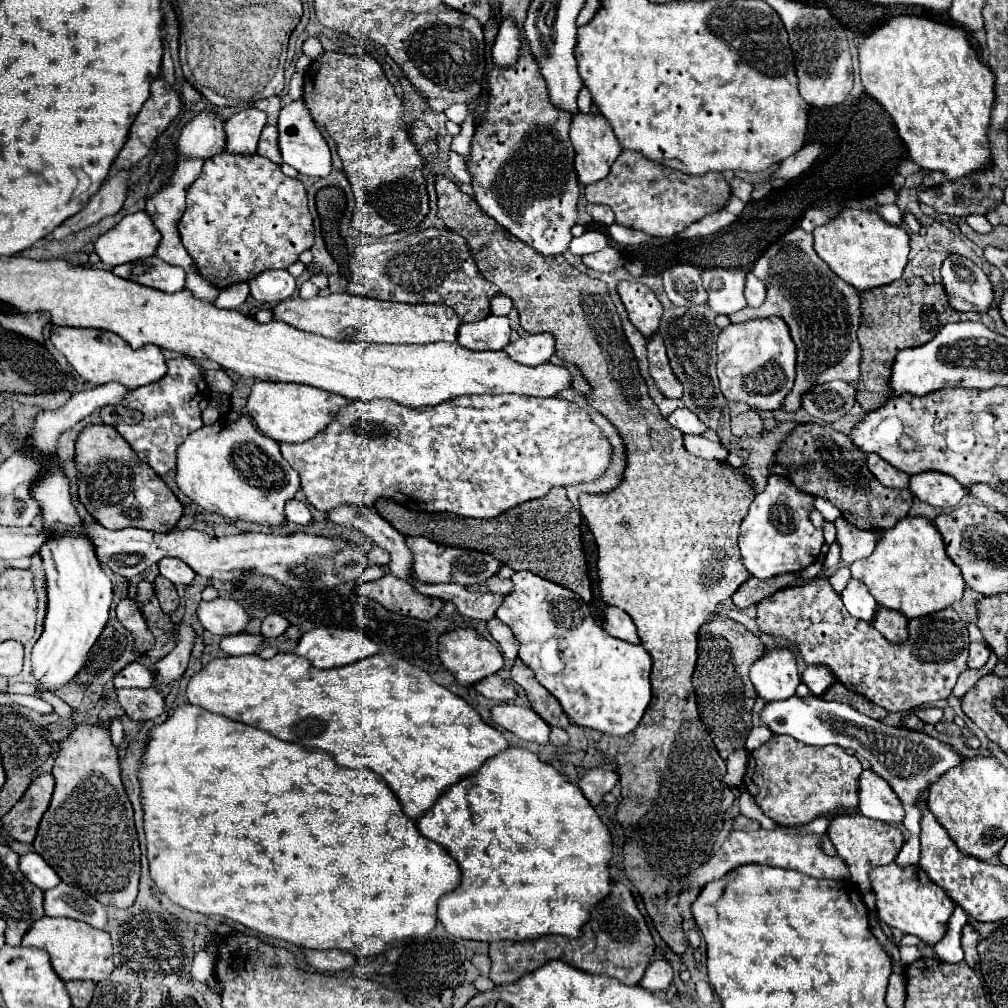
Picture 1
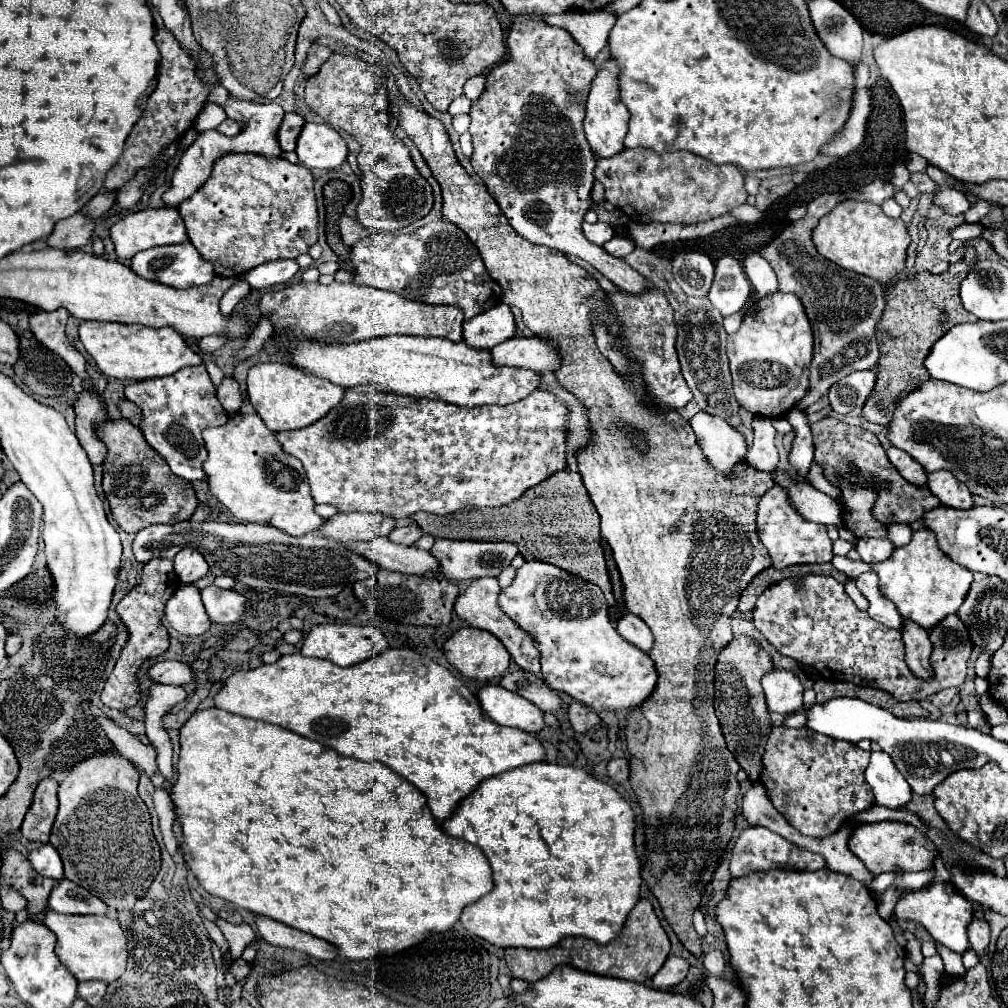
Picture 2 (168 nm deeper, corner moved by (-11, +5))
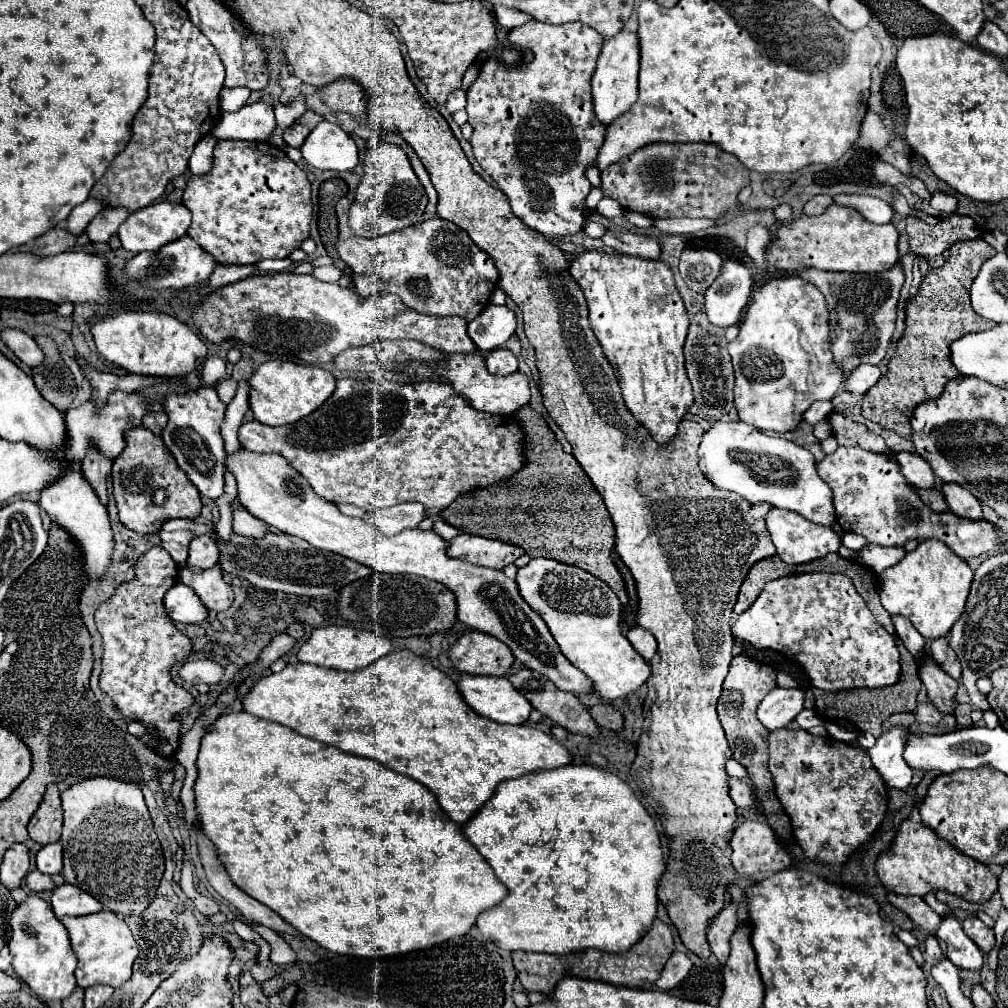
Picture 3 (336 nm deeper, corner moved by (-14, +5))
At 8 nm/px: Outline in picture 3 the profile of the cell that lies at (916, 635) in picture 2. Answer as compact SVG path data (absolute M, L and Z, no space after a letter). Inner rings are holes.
M927 657L919 663L919 677L929 691L931 703L945 715L953 713L955 693L957 693L959 683L953 677L949 677L947 673L943 673L931 657Z

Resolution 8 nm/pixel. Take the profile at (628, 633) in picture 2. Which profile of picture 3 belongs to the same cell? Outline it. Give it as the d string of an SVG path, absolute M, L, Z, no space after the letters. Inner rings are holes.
M633 627L633 629L629 629L627 639L631 641L631 645L637 649L637 653L639 653L645 661L651 661L651 659L653 659L655 651L657 651L657 641L655 641L655 637L653 637L647 629L643 629L643 627Z

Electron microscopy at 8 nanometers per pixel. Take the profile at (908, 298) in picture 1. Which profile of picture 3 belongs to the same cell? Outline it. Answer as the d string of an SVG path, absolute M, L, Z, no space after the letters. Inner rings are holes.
M981 237L957 241L945 265L935 267L923 279L917 295L907 305L907 331L899 339L897 353L889 361L889 371L881 377L873 389L863 397L863 417L875 421L883 429L895 431L899 437L911 439L911 413L915 405L939 397L947 381L959 377L959 371L951 365L951 341L977 331L993 329L995 323L979 317L971 309L969 289L981 269L997 251Z

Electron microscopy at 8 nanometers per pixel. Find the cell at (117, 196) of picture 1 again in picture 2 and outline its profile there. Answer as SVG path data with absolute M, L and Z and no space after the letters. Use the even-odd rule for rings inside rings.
M80 211L56 223L52 235L48 237L48 245L56 249L78 249L90 241L92 231L94 231L94 219L88 213Z

